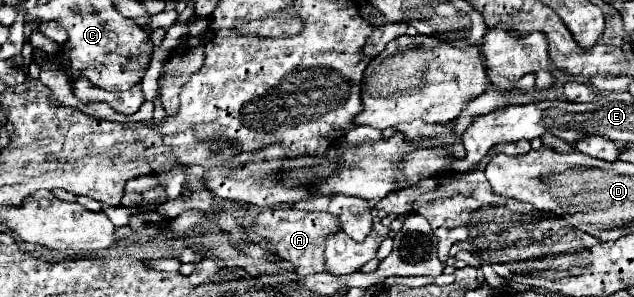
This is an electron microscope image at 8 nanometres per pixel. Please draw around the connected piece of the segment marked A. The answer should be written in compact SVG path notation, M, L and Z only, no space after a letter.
M264 209L256 215L252 227L258 237L262 237L280 259L294 265L298 275L312 275L326 271L324 269L324 237L336 233L340 229L338 219L330 213L306 213L304 217L298 215L296 209Z

